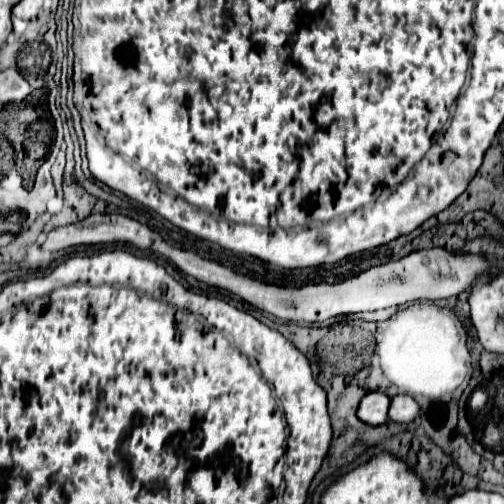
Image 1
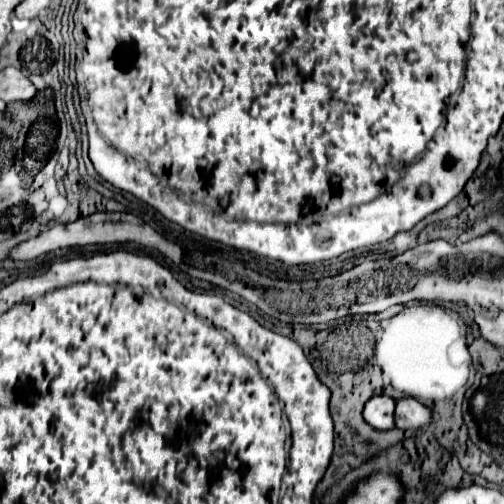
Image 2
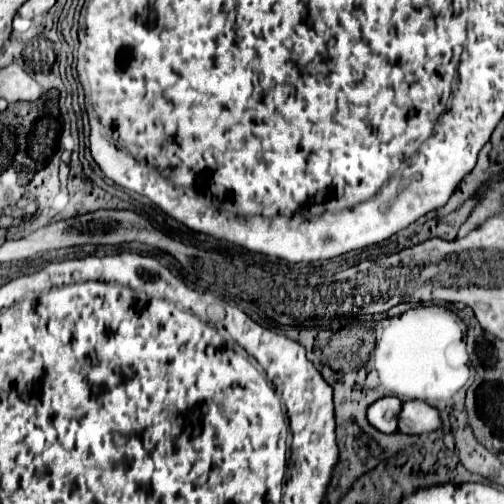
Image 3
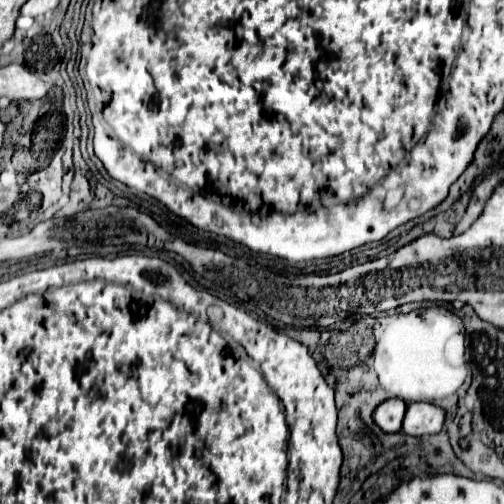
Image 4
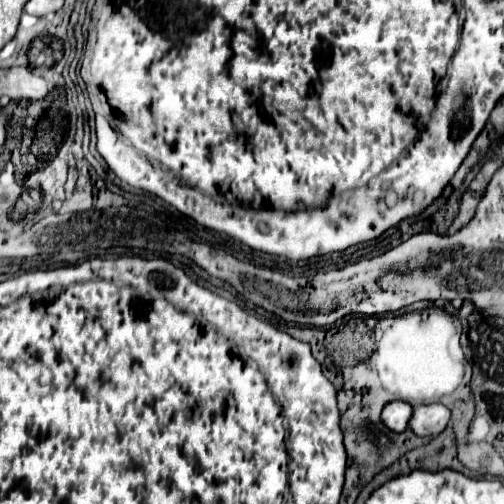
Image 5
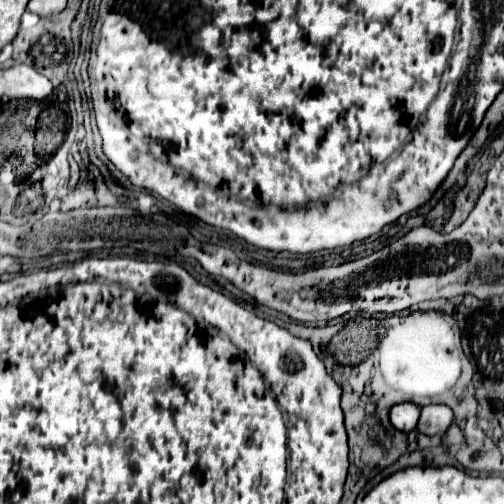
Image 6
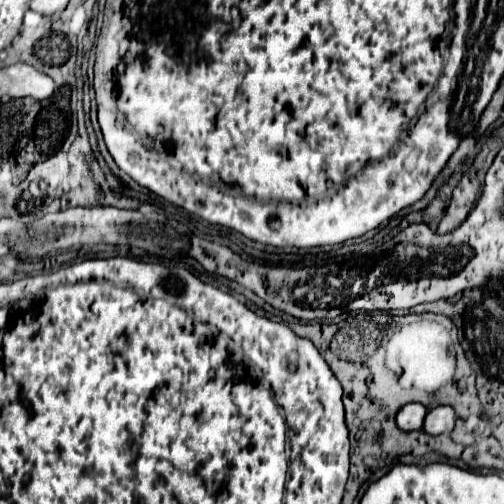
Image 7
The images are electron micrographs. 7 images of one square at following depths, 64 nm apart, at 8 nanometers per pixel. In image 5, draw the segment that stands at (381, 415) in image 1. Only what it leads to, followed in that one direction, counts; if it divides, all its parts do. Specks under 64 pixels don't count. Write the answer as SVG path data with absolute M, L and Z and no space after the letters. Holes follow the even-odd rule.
M388 402L382 410L382 422L392 432L404 432L408 428L408 416L412 416L412 406L406 402Z

